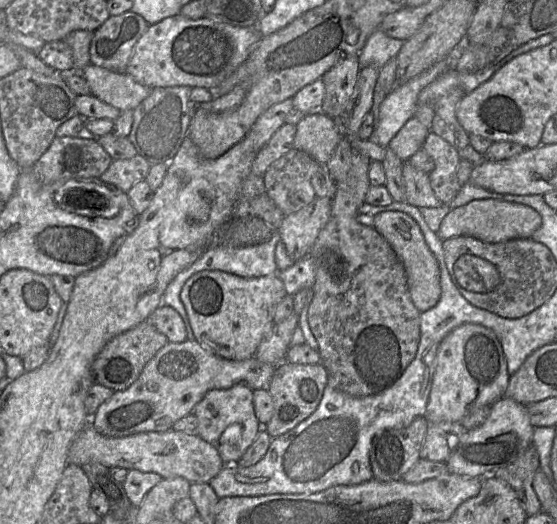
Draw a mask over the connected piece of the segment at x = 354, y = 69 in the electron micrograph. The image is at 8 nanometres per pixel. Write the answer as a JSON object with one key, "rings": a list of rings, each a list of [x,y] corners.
{"rings":[[[358,55],[346,56],[329,69],[322,77],[325,97],[319,109],[332,119],[345,114],[346,106],[353,96],[359,73]]]}

